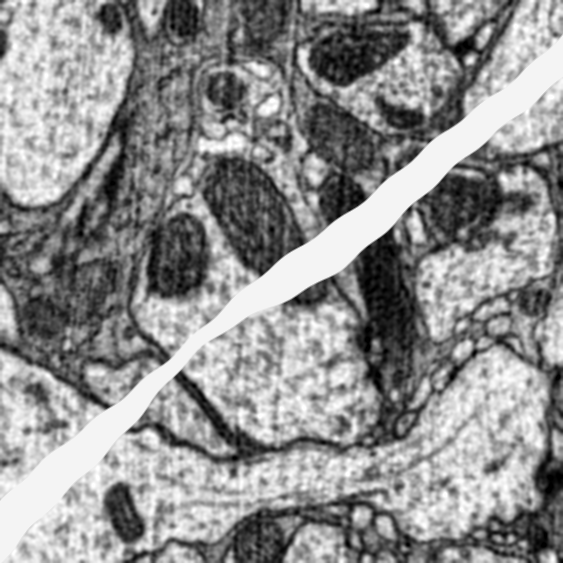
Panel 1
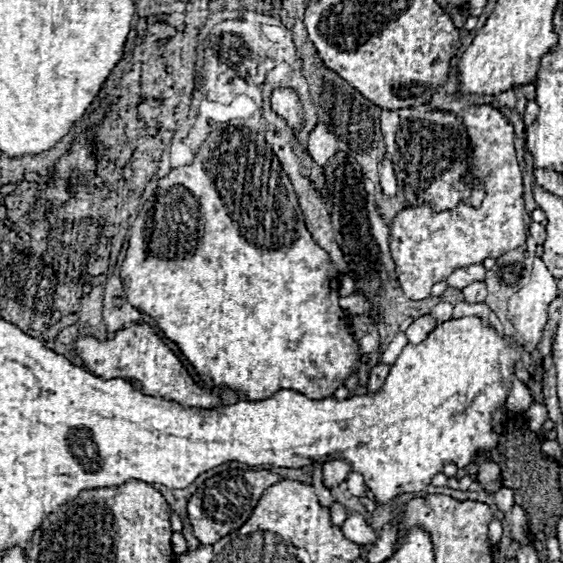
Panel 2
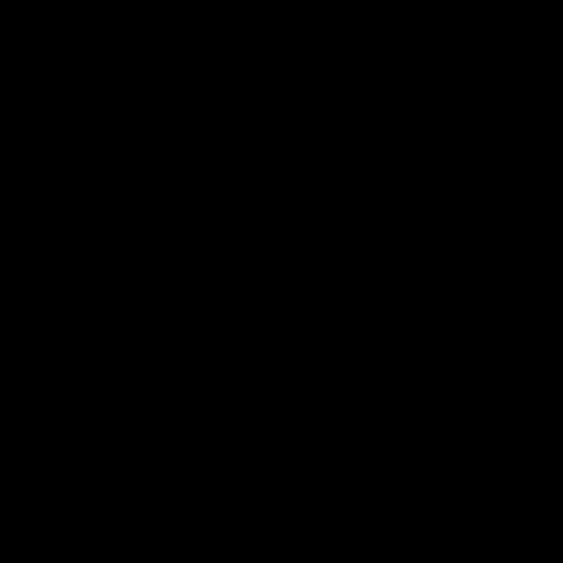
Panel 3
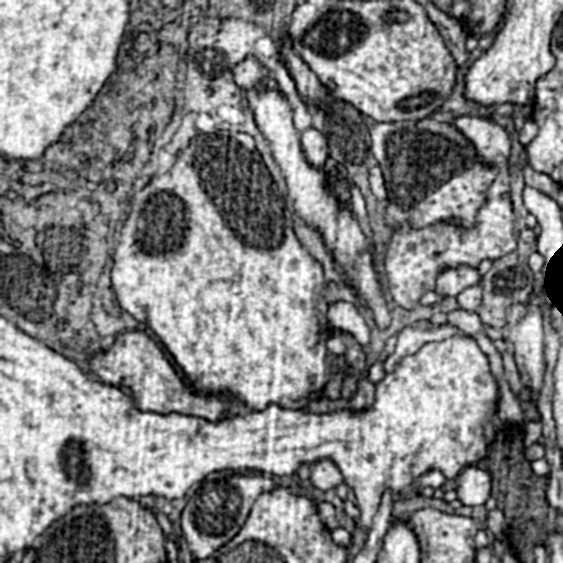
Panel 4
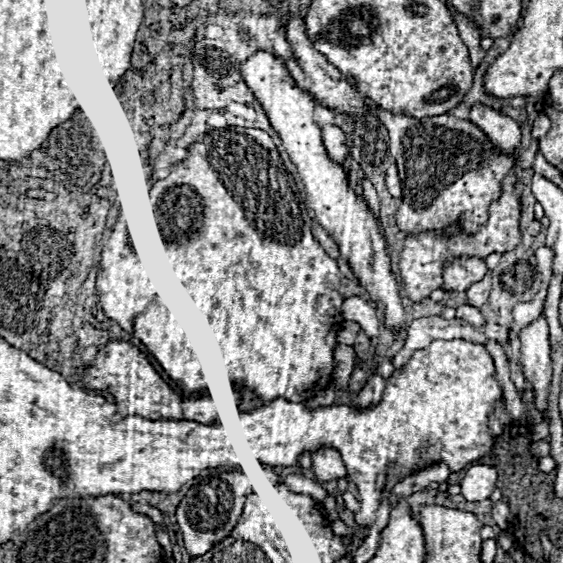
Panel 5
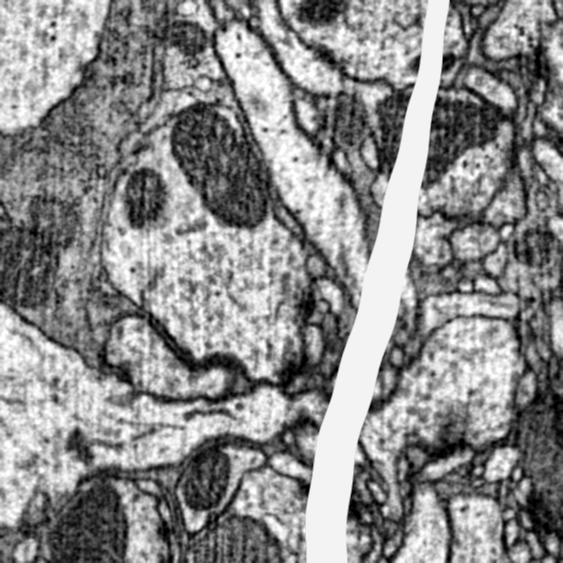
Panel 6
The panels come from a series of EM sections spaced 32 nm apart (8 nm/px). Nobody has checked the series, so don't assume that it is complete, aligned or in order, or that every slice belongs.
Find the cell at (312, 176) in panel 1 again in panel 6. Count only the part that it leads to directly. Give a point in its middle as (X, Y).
(309, 117)

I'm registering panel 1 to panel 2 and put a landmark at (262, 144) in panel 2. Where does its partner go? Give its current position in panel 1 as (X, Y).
(255, 169)

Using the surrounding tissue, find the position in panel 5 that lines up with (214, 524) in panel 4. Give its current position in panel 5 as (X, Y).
(210, 521)

